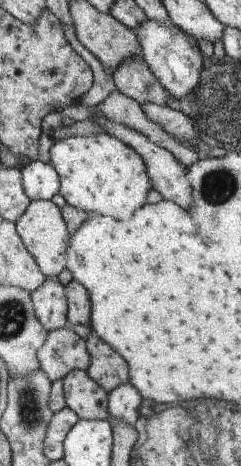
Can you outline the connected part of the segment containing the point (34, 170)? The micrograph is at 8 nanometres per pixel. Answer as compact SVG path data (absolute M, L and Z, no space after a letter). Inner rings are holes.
M34 160L21 173L24 193L31 201L51 200L60 191L60 175L50 163Z

